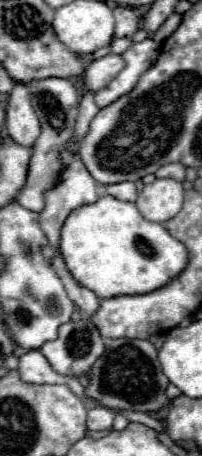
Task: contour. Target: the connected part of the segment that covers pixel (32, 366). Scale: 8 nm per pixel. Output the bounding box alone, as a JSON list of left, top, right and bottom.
[18,351,96,405]

